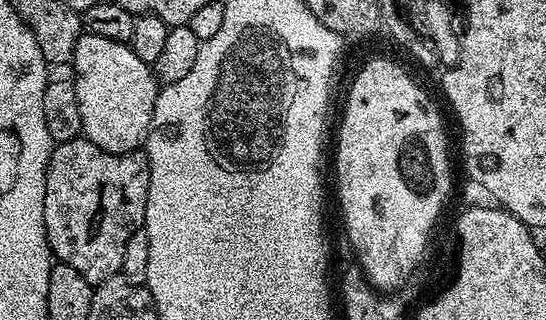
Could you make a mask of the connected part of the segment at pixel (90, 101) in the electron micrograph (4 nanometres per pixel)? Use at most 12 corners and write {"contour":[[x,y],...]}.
{"contour":[[85,32],[71,81],[82,135],[140,151],[159,89],[124,42]]}

